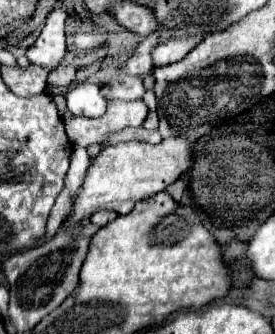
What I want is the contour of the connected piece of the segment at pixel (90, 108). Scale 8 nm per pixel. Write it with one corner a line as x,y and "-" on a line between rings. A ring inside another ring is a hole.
80,82
68,90
66,104
74,116
98,118
106,112
106,98
100,94
100,86
90,82

